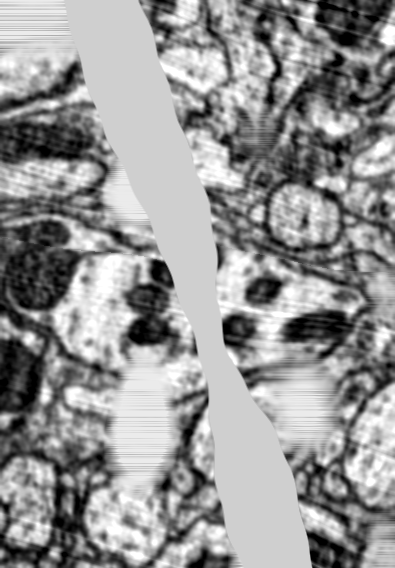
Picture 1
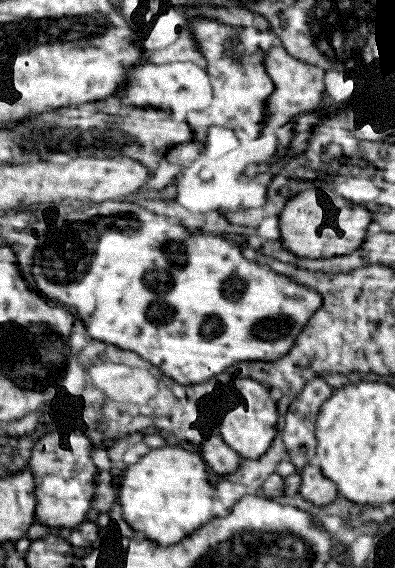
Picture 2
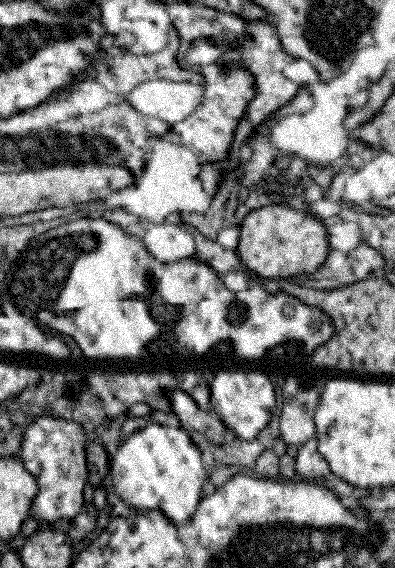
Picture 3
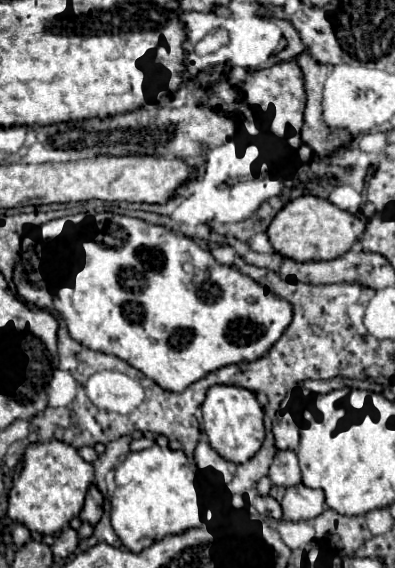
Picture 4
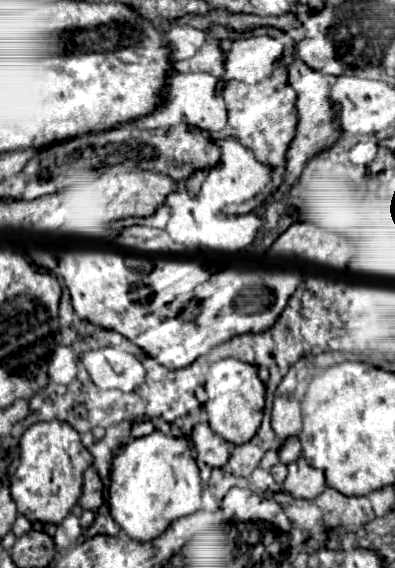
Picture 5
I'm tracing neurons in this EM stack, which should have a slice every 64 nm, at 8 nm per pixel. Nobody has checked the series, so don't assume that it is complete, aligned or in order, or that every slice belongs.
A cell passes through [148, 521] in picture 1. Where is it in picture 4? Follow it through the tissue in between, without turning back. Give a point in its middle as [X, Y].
[157, 495]

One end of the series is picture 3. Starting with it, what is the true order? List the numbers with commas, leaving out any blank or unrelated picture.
3, 1, 2, 5, 4

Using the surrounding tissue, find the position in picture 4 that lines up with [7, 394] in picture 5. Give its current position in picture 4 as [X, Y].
[4, 414]

